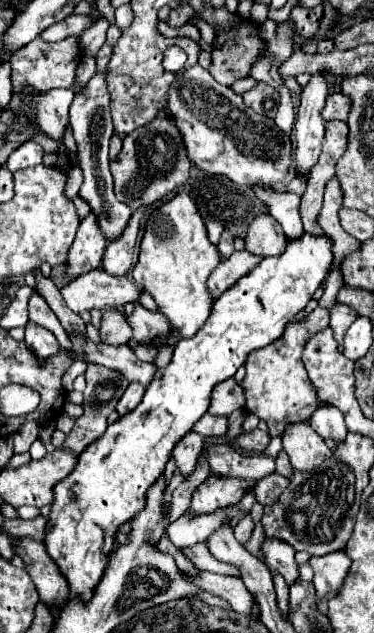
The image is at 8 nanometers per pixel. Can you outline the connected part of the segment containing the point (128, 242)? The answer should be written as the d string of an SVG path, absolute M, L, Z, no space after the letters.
M141 206L133 212L129 226L125 228L125 234L121 234L121 238L109 242L105 256L103 256L103 264L101 268L105 272L109 272L111 276L123 276L131 270L131 256L133 256L133 248L135 248L135 240L139 234L139 224L141 224L141 216L145 214L147 206Z

